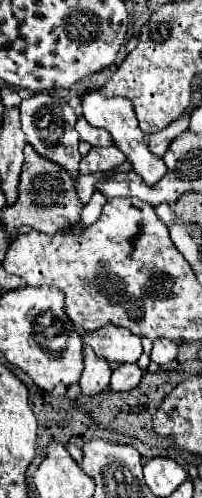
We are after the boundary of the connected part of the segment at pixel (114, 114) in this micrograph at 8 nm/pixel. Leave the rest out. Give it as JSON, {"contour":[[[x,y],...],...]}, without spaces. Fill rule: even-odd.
{"contour":[[[91,91],[83,97],[83,117],[89,121],[89,125],[93,127],[99,127],[99,129],[105,129],[109,131],[111,139],[113,139],[113,145],[123,151],[133,167],[133,171],[151,187],[155,185],[165,173],[167,173],[167,167],[163,163],[161,157],[153,155],[149,149],[147,149],[147,143],[145,143],[145,133],[139,129],[137,125],[137,119],[135,119],[135,113],[133,113],[133,107],[129,103],[129,99],[123,99],[123,97],[105,97],[101,91]]]}

